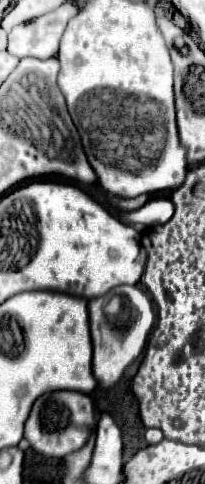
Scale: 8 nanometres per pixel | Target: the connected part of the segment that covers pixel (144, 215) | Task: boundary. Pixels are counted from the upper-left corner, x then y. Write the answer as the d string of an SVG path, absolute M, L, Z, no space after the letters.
M154 197L148 199L146 205L142 205L136 211L126 211L120 217L126 219L126 223L140 223L140 225L156 225L156 223L168 223L168 219L174 215L174 203L170 197Z

